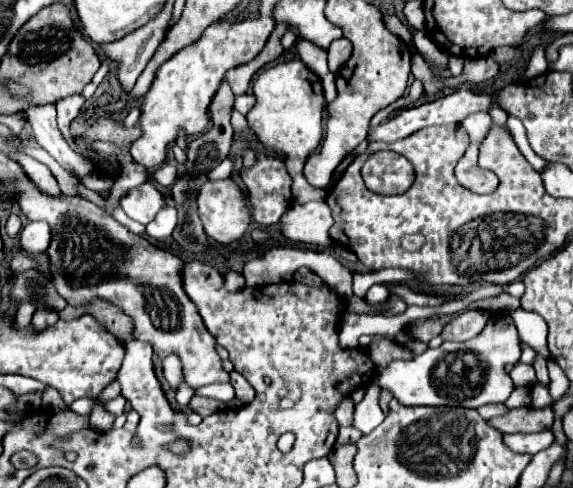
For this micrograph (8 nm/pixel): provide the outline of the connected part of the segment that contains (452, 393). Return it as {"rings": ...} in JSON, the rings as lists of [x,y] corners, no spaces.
{"rings":[[[493,316],[477,338],[467,342],[443,342],[439,348],[429,348],[413,360],[391,360],[387,366],[375,368],[373,382],[389,390],[403,406],[477,408],[505,402],[511,396],[515,384],[505,366],[517,362],[519,356],[519,336],[511,316]]]}

